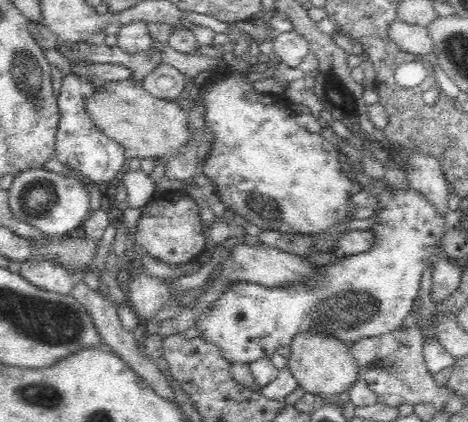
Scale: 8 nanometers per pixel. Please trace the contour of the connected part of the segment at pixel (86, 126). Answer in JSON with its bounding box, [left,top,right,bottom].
[54,73,127,186]

